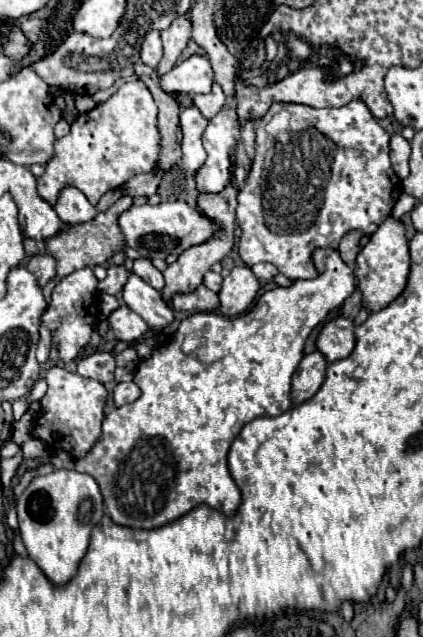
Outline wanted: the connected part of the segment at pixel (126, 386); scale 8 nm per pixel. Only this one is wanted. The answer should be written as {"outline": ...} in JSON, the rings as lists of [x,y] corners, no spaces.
{"outline":[[[127,381],[127,383],[117,383],[115,391],[113,391],[113,399],[115,405],[125,405],[125,403],[133,403],[135,399],[141,397],[141,389],[137,387],[135,381]]]}

